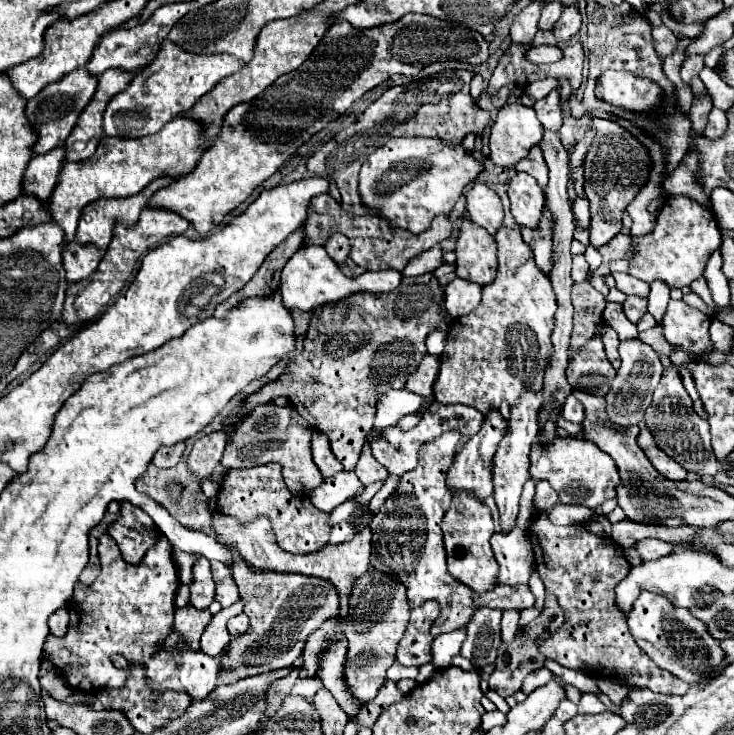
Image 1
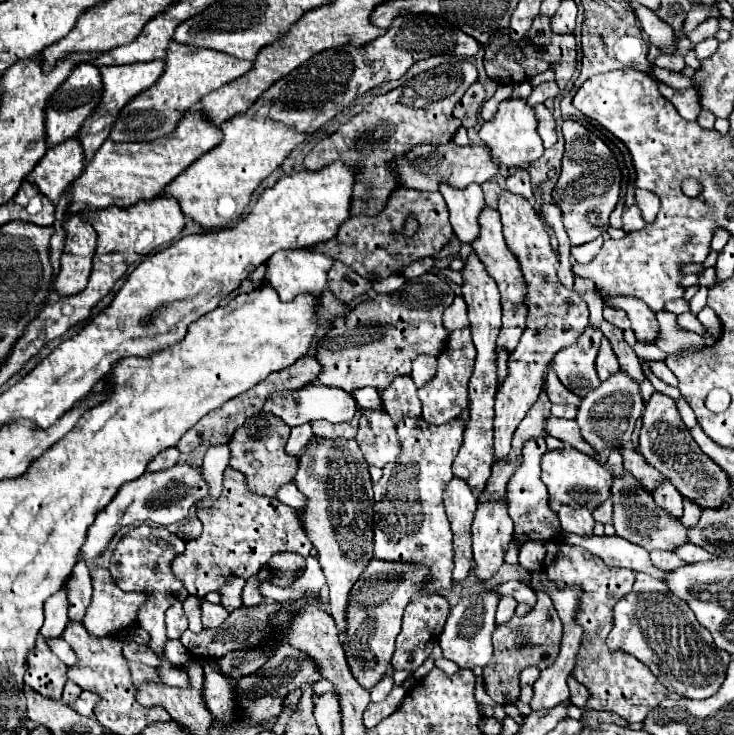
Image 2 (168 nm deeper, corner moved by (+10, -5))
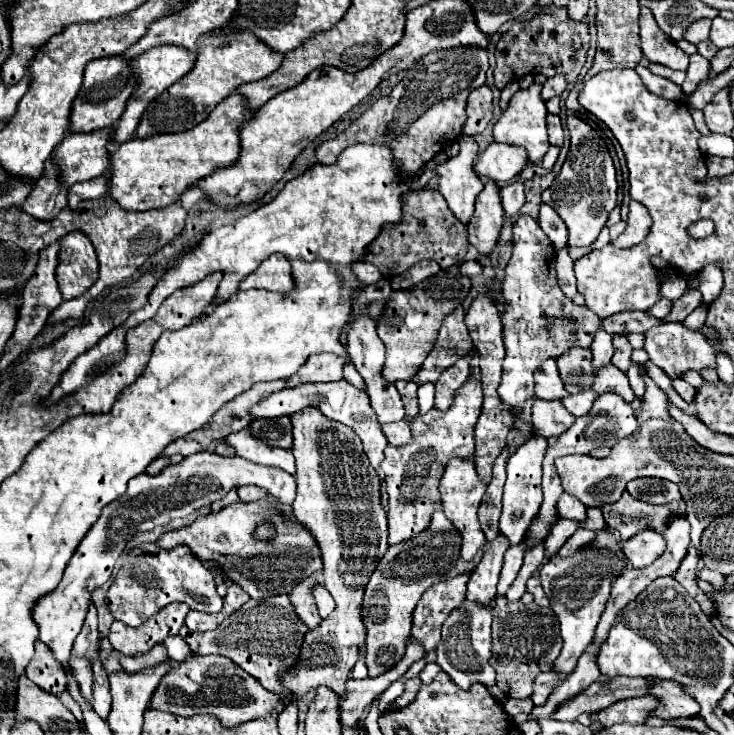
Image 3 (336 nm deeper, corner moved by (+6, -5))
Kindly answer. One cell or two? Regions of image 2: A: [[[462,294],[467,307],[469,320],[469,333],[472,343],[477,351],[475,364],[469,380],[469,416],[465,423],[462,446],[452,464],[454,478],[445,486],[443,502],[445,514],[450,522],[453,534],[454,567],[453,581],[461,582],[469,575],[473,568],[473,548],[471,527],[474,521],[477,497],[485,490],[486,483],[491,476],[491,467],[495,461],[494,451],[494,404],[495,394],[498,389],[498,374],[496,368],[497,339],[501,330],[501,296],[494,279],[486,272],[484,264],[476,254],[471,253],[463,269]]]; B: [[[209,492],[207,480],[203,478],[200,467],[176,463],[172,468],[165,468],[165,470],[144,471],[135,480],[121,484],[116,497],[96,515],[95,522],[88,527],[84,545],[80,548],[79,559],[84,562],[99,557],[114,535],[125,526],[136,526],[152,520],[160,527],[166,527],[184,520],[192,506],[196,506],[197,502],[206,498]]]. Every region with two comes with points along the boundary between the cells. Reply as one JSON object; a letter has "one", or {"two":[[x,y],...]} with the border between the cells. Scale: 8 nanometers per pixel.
{"A":{"two":[[454,477],[460,477],[476,497]]},"B":"one"}

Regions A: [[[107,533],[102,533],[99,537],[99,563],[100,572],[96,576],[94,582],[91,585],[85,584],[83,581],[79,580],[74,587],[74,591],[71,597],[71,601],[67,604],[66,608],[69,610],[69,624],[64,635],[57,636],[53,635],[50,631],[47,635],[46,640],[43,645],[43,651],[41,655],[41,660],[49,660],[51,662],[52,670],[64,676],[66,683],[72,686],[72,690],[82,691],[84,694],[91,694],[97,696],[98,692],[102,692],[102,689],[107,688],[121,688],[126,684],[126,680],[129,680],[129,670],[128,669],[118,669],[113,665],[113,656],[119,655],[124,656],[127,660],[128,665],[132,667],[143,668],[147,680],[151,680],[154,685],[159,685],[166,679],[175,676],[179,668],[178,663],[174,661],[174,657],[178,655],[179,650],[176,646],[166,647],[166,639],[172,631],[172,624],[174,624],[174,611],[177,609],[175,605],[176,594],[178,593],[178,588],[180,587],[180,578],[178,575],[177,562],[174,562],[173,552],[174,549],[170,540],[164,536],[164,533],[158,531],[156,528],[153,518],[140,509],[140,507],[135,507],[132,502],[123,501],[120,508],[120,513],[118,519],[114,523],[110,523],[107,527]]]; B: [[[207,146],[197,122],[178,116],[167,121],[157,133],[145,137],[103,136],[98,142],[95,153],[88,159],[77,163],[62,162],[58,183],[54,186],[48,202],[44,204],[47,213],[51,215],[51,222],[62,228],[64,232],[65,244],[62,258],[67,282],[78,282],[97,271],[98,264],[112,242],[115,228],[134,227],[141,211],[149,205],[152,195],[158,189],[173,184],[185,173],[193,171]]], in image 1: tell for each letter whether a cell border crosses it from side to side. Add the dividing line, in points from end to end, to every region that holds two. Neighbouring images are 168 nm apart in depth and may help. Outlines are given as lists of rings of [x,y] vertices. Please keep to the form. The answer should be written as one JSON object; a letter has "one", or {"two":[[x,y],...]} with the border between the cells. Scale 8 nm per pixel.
{"A":{"two":[[157,530],[153,544],[135,563],[127,561],[121,555],[117,543],[107,532]]},"B":{"two":[[178,177],[162,174],[135,194],[93,200],[80,212],[73,238],[65,244]]}}

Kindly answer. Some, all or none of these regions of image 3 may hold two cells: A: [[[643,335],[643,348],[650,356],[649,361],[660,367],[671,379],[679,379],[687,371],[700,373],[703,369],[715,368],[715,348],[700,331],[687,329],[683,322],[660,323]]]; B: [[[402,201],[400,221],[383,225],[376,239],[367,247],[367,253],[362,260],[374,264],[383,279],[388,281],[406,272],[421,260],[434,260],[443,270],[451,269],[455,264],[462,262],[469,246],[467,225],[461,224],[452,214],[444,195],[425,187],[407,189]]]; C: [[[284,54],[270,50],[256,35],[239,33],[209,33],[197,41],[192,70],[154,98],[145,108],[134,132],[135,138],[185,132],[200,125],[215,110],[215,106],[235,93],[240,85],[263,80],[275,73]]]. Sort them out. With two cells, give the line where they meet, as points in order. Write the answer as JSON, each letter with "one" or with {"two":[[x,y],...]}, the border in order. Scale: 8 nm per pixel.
{"A":"one","B":"one","C":"one"}

